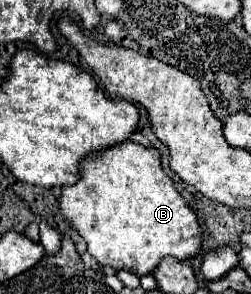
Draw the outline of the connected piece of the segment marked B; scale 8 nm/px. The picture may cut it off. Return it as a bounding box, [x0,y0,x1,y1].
[58,141,200,277]

